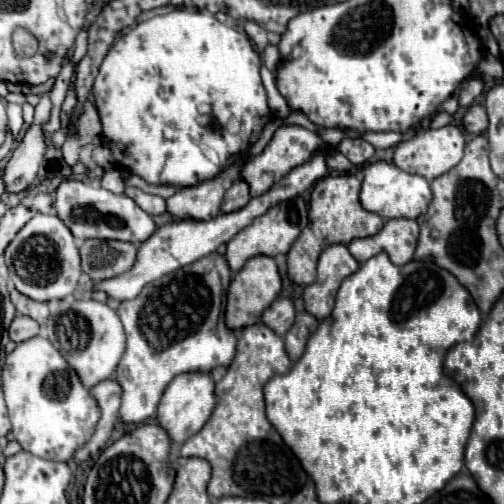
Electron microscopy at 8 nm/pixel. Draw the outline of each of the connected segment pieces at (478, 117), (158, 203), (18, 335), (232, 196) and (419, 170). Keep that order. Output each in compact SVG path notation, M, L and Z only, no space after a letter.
M476 103L472 107L468 107L468 111L462 117L462 125L468 133L474 133L474 135L484 133L486 127L488 127L488 117L486 117L484 107L476 105Z
M126 187L124 191L130 199L136 201L136 205L146 211L148 215L162 215L166 211L166 201L158 195L150 195L150 193L144 193L140 191L138 187Z
M16 315L8 333L10 333L10 339L14 343L22 343L26 339L32 339L36 337L40 331L40 325L34 321L34 319L28 319L26 315Z
M238 181L234 183L224 199L222 199L222 207L220 207L220 213L232 213L232 211L238 211L242 209L246 203L250 201L250 193L248 193L248 185L244 181Z
M446 125L446 127L440 127L440 129L428 129L424 133L418 133L414 135L412 139L408 141L402 141L396 145L394 149L394 165L406 173L414 173L414 175L420 175L428 181L440 177L442 173L450 171L456 163L460 163L462 159L462 151L464 151L464 135L458 127L454 125Z

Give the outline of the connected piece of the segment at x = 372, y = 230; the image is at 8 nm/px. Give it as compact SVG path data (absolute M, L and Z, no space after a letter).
M328 175L314 185L310 197L310 213L326 213L326 215L312 217L312 221L306 225L306 229L298 235L298 239L290 247L288 277L292 283L310 285L316 281L316 261L318 255L324 251L324 247L330 247L332 243L350 243L352 239L370 237L380 231L384 219L360 207L358 191L360 191L360 181L354 175Z

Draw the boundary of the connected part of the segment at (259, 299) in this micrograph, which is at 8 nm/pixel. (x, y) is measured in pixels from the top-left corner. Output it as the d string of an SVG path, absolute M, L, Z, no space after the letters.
M256 257L256 259L248 259L248 263L234 275L230 287L228 287L228 297L226 297L226 313L224 313L224 323L230 331L240 331L248 325L254 325L262 311L278 297L282 289L282 281L278 275L278 267L274 263L272 257Z

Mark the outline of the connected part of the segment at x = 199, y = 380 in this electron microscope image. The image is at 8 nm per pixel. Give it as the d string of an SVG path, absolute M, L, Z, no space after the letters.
M206 373L178 375L166 387L166 391L158 403L158 409L156 409L156 419L158 419L158 425L168 433L170 441L174 445L182 445L188 437L196 435L196 431L200 431L200 427L204 427L214 405L216 405L214 381L210 375L206 375Z

